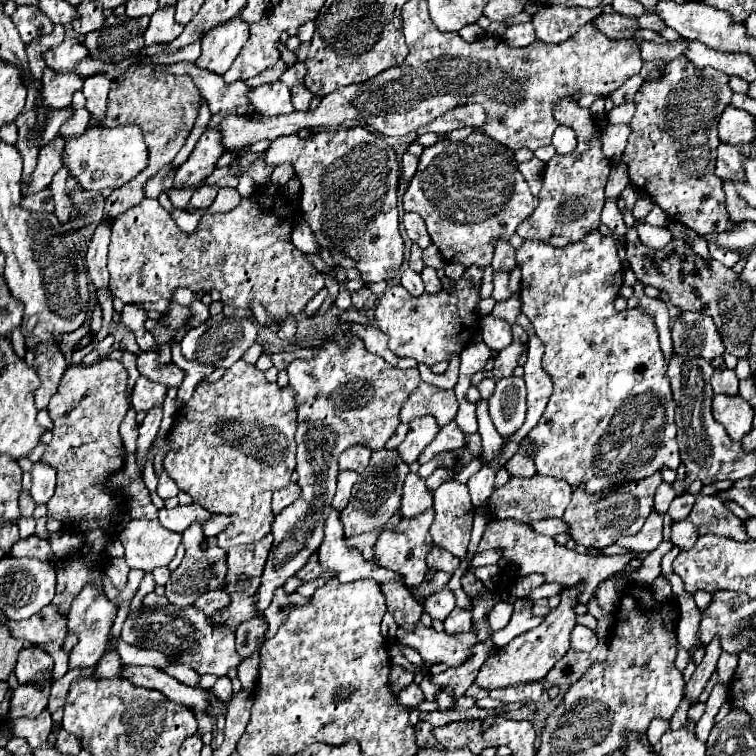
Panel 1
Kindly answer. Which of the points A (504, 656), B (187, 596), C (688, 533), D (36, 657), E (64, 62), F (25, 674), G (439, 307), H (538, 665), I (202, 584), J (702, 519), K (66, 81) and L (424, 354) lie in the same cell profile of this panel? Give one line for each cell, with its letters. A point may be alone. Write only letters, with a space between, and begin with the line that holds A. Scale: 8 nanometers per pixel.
A H
B I
C
D F
E
G L
J
K

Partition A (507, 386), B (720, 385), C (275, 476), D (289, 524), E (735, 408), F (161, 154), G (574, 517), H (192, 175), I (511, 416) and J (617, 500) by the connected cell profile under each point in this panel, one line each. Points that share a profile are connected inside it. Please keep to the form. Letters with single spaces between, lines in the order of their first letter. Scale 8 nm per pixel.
A I
B
C
D
E
F
G J
H

